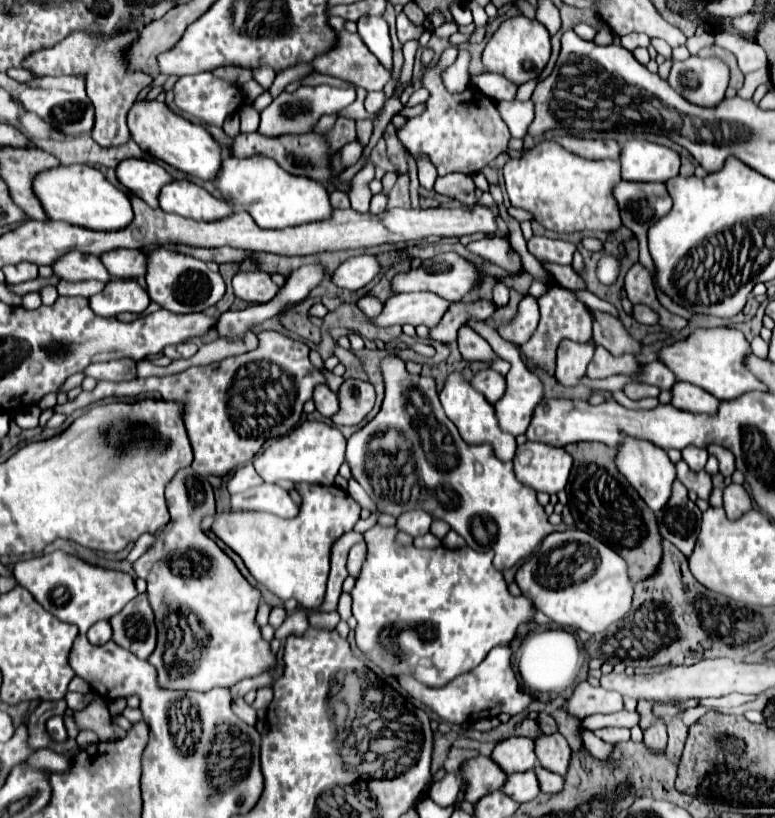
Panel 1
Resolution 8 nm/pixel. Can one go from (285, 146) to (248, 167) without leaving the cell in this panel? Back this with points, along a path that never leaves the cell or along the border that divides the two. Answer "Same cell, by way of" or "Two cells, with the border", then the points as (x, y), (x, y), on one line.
Two cells, with the border (233, 156), (244, 158), (264, 154), (266, 157), (272, 158), (277, 162), (289, 174), (314, 178), (314, 181), (322, 181), (325, 184)

